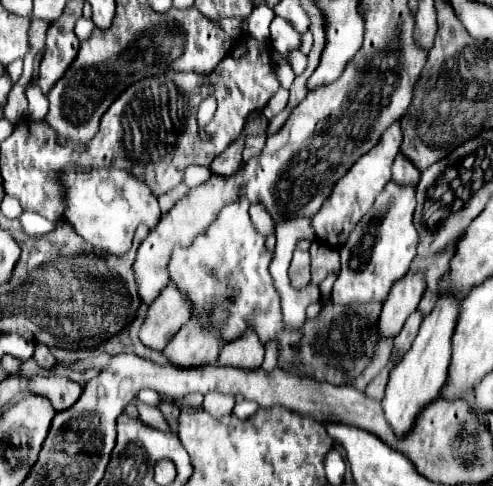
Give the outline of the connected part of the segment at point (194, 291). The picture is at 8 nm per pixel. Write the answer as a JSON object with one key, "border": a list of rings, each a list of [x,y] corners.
{"border":[[[240,199],[226,205],[218,219],[198,235],[188,247],[176,247],[170,263],[170,277],[192,301],[192,315],[206,313],[212,305],[226,305],[230,315],[222,325],[222,339],[236,339],[248,325],[254,325],[260,341],[266,345],[270,339],[278,339],[278,367],[288,367],[296,353],[294,343],[300,339],[300,329],[284,329],[280,313],[280,297],[268,275],[268,263],[272,253],[264,247],[264,237],[256,233],[248,217],[248,201]]]}

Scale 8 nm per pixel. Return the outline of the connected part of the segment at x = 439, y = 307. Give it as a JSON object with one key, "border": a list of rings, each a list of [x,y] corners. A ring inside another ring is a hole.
{"border":[[[454,297],[438,299],[432,313],[424,317],[410,351],[406,351],[404,357],[396,363],[396,367],[390,371],[386,393],[382,399],[382,409],[386,421],[390,423],[392,431],[398,437],[408,435],[414,429],[420,411],[440,395],[440,387],[444,385],[444,375],[448,373],[450,337],[452,337],[452,327],[456,325],[456,311],[458,303]]]}

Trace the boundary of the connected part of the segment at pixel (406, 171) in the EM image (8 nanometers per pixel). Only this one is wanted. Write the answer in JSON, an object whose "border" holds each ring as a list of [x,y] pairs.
{"border":[[[396,155],[392,165],[392,181],[396,181],[400,187],[414,187],[420,179],[420,171],[412,167],[412,161],[404,155]]]}

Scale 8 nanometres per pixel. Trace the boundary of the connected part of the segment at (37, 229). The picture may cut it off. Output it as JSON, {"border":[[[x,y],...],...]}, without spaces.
{"border":[[[23,212],[20,215],[20,223],[22,223],[22,229],[26,235],[30,237],[36,237],[36,235],[46,235],[48,231],[54,229],[54,223],[44,219],[42,215],[36,215],[34,212]]]}

